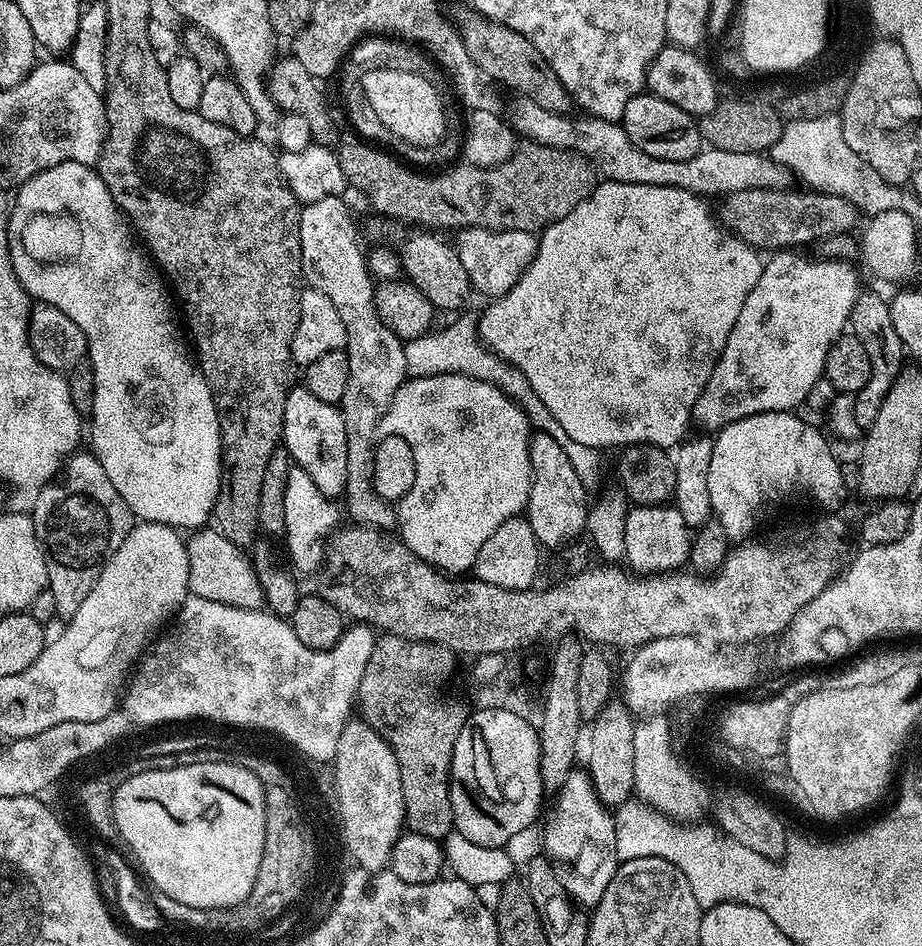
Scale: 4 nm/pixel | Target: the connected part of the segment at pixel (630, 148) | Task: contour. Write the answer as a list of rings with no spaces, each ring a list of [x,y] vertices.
[[[523,98],[515,102],[516,109],[512,112],[510,124],[525,141],[582,154],[604,180],[630,182],[634,186],[674,186],[705,198],[713,198],[714,195],[723,197],[738,190],[782,190],[793,187],[793,173],[783,163],[763,152],[738,154],[734,150],[704,146],[698,154],[694,154],[694,158],[654,158],[654,154],[638,150],[638,146],[630,142],[626,130],[619,123],[598,120],[587,114],[551,112]]]

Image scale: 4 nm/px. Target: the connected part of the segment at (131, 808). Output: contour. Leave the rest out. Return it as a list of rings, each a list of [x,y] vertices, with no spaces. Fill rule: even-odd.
[[[205,762],[201,765],[180,766],[177,769],[156,769],[149,772],[134,774],[113,794],[113,821],[119,832],[119,839],[128,843],[130,851],[136,855],[139,871],[148,875],[151,887],[161,891],[165,898],[175,900],[177,904],[185,904],[191,908],[232,908],[240,904],[250,894],[254,886],[254,878],[258,878],[258,866],[264,853],[266,838],[266,798],[265,786],[250,770],[233,762]]]

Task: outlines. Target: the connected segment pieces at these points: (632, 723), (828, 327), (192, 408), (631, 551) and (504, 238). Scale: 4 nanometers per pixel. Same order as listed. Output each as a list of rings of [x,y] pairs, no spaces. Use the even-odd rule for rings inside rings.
[[[610,702],[595,720],[591,721],[592,737],[588,740],[586,771],[592,779],[600,803],[619,806],[633,795],[635,786],[633,743],[637,721],[623,703]]]
[[[780,250],[764,260],[762,274],[758,282],[754,282],[754,290],[750,290],[746,302],[742,302],[738,322],[734,322],[734,330],[730,330],[730,338],[726,338],[726,346],[692,411],[693,421],[704,427],[701,429],[719,430],[742,416],[799,409],[812,387],[821,383],[826,352],[842,335],[842,330],[849,327],[852,308],[862,295],[862,287],[855,263],[831,258],[811,260],[802,253]]]
[[[67,160],[58,166],[50,166],[46,170],[42,170],[37,176],[30,178],[15,189],[8,217],[8,249],[16,276],[23,288],[27,290],[29,297],[33,301],[58,307],[75,325],[82,328],[86,336],[88,343],[86,360],[91,364],[94,374],[94,410],[90,417],[90,423],[92,423],[92,445],[90,448],[98,458],[98,462],[102,462],[102,470],[106,470],[106,478],[110,478],[110,482],[114,482],[114,490],[118,490],[118,494],[122,494],[122,502],[126,502],[133,517],[140,522],[168,524],[177,530],[185,530],[184,528],[199,530],[205,527],[213,519],[212,507],[216,505],[218,498],[222,471],[220,467],[220,423],[216,413],[216,403],[212,397],[208,379],[204,377],[199,363],[190,351],[185,329],[182,327],[181,321],[180,324],[176,321],[177,305],[170,295],[170,288],[165,277],[161,275],[157,265],[149,259],[145,249],[138,243],[131,223],[114,202],[106,182],[102,182],[99,171],[87,164]]]
[[[671,503],[629,507],[624,560],[639,575],[655,576],[683,569],[692,555],[692,541],[688,524],[682,522],[682,514]]]
[[[466,228],[454,240],[456,253],[466,266],[466,274],[472,279],[472,287],[477,293],[485,292],[488,298],[505,296],[518,282],[528,263],[536,253],[537,237],[522,230],[498,232],[490,228]]]

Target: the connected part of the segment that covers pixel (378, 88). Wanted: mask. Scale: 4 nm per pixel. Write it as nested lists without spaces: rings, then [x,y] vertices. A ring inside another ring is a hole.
[[[379,67],[363,73],[358,82],[366,94],[366,102],[370,102],[370,107],[378,113],[382,126],[386,126],[386,130],[390,130],[390,134],[397,141],[405,140],[416,148],[432,148],[439,140],[445,139],[450,120],[449,117],[444,117],[444,100],[440,97],[437,85],[433,81],[422,78],[417,72]]]

